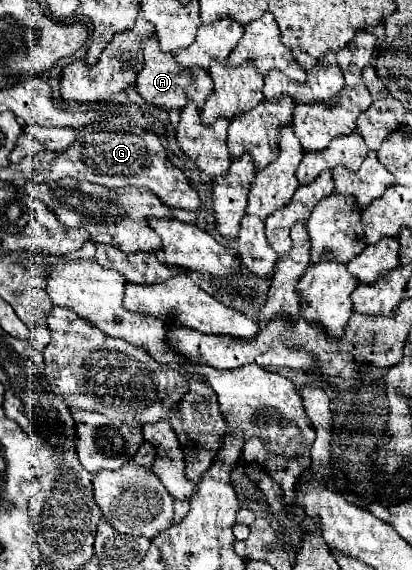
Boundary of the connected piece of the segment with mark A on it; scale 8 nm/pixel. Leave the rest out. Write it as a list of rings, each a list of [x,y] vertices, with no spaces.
[[[151,36],[149,40],[143,40],[141,48],[143,48],[145,60],[143,60],[141,72],[137,74],[135,84],[137,84],[139,94],[145,98],[145,102],[165,108],[165,110],[171,110],[171,108],[181,110],[187,102],[195,102],[195,106],[201,110],[201,106],[205,104],[207,96],[213,90],[213,80],[211,80],[209,72],[203,68],[189,68],[189,70],[181,68],[171,52],[163,52],[159,48],[159,42],[155,36]]]

